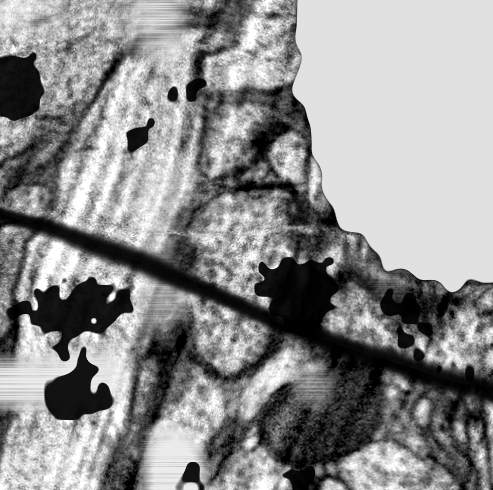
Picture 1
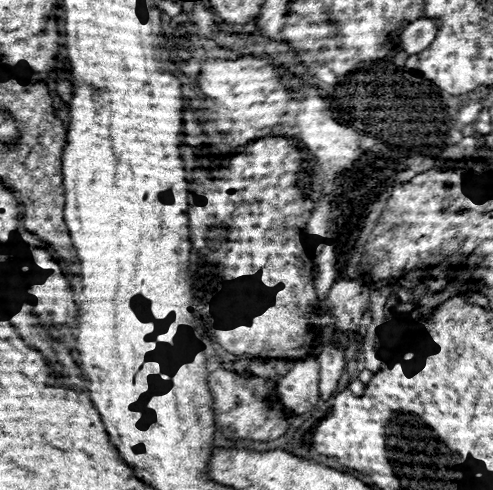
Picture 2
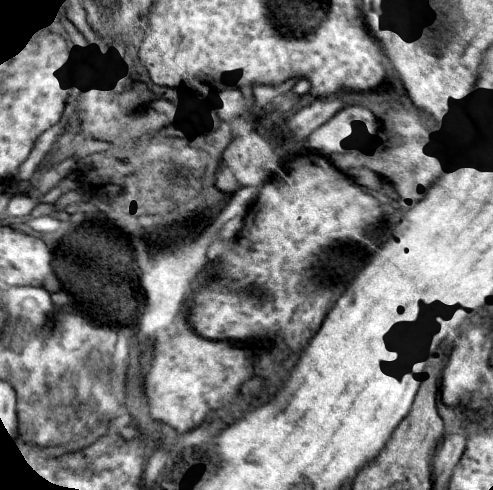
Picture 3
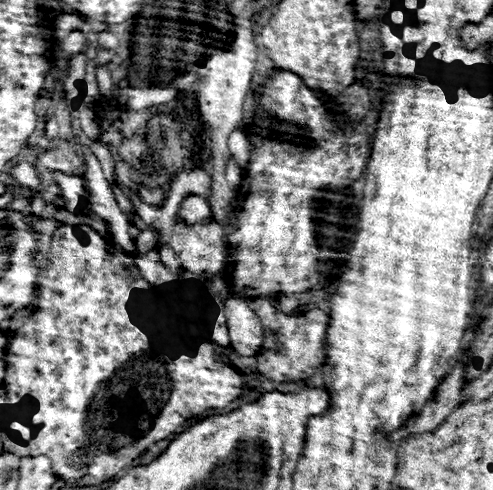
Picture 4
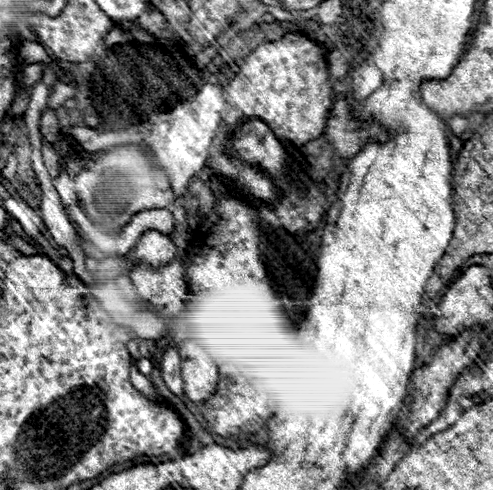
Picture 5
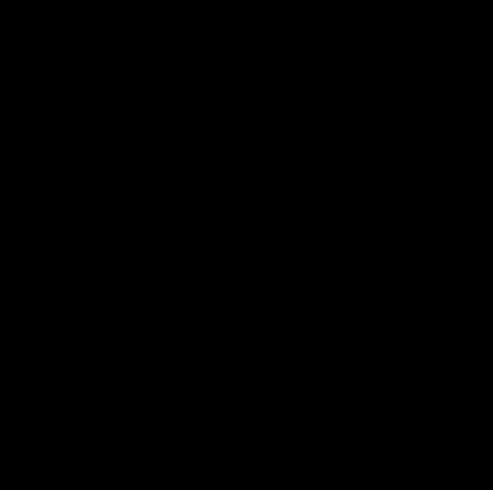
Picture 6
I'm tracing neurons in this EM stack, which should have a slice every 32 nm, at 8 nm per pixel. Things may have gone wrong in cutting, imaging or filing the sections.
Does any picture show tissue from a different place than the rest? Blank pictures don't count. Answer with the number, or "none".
none

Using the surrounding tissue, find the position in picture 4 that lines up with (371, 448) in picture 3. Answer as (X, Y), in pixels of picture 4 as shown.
(492, 118)

